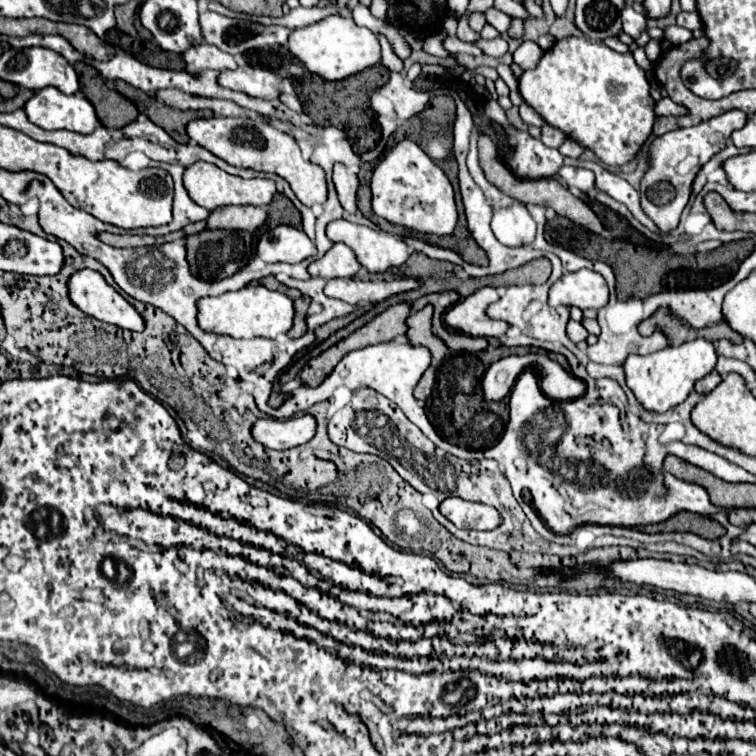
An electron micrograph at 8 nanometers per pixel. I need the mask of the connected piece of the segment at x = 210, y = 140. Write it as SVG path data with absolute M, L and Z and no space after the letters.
M208 118L208 120L188 122L186 132L190 140L200 144L214 156L222 158L230 166L252 168L256 172L274 172L282 176L304 206L312 208L314 204L326 202L324 170L316 164L306 162L300 154L296 140L290 134L274 128L272 124L264 120L250 120L250 118Z

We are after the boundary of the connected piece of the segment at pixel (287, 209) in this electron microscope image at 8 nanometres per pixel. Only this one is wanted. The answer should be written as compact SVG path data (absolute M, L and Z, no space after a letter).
M276 194L272 198L272 202L268 206L268 220L266 220L268 228L276 228L280 224L300 228L300 214L284 194Z

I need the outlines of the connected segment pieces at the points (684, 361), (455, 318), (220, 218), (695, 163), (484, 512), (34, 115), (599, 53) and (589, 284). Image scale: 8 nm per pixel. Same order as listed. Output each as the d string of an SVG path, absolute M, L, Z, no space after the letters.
M696 338L692 342L684 342L680 346L668 346L648 356L630 354L624 360L622 368L626 374L626 384L634 392L642 408L648 412L666 412L668 408L686 400L688 392L694 388L694 382L704 378L716 366L716 358L718 356L712 342Z
M482 288L460 300L456 306L450 306L444 314L444 322L462 334L468 336L484 336L484 338L500 338L508 324L500 320L490 320L486 316L486 306L498 300L498 292L494 288Z
M226 206L222 210L214 210L208 216L208 220L182 228L182 232L186 236L202 232L204 228L254 232L256 228L260 228L264 224L264 220L266 220L266 206Z
M730 110L696 126L678 128L652 140L652 144L648 146L648 170L640 182L640 206L646 212L646 216L658 226L660 232L668 234L678 226L680 214L690 198L690 186L696 172L702 164L706 164L716 152L720 152L726 146L730 134L742 128L746 120L748 116L744 112Z
M448 496L438 508L442 516L446 516L456 528L492 530L500 524L500 514L496 508L480 502L468 502L458 496Z
M42 88L38 90L24 106L24 112L28 116L28 120L44 130L72 130L72 132L78 132L78 134L90 134L96 124L98 124L98 118L96 118L96 112L92 108L92 104L82 96L82 92L76 92L76 94L62 94L58 92L56 88Z
M584 36L558 40L550 50L544 52L540 64L534 70L526 70L520 76L518 90L524 102L532 106L550 126L560 128L568 138L580 142L584 148L590 148L608 166L630 162L644 146L644 140L652 134L656 114L644 70L636 66L632 54L618 54L602 44L590 42Z
M578 270L564 274L548 292L548 304L552 306L576 306L602 308L608 302L608 286L604 278L592 270Z

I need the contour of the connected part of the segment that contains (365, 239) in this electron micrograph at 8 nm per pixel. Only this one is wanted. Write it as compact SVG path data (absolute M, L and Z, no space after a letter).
M334 220L326 228L326 236L332 242L344 242L360 260L360 266L372 274L386 272L394 266L402 266L410 252L408 246L394 234L372 230L346 220Z

